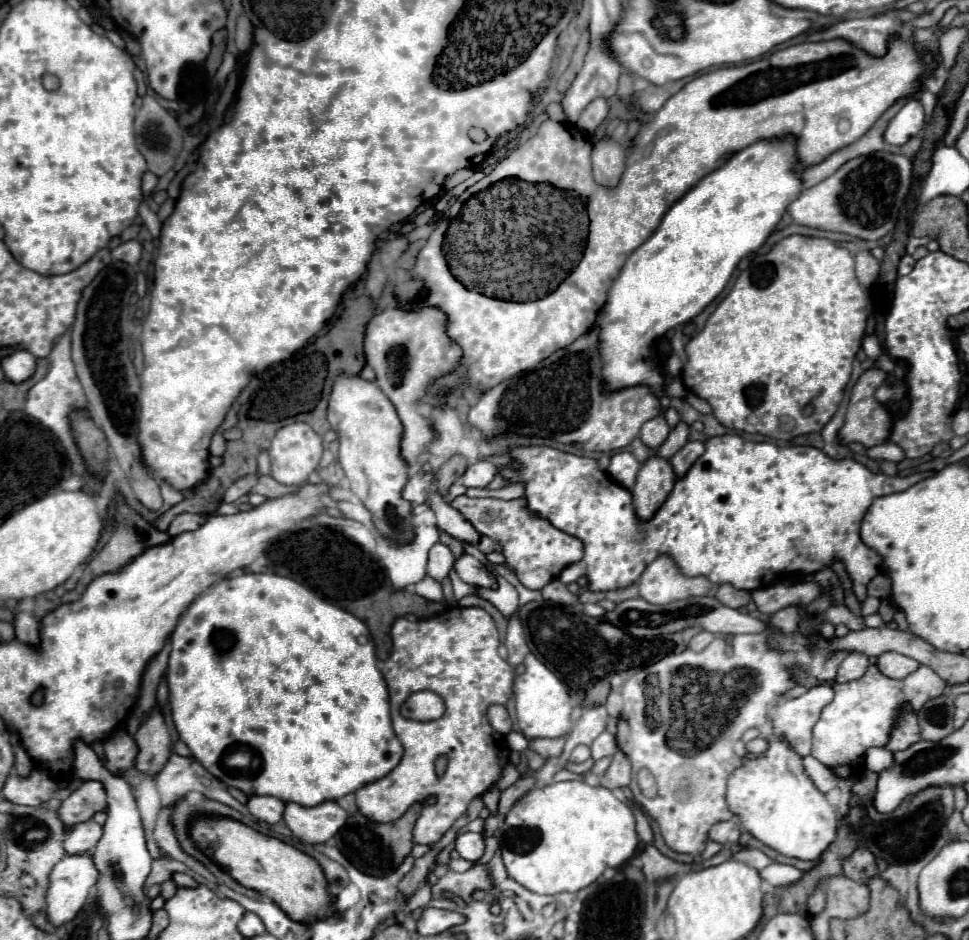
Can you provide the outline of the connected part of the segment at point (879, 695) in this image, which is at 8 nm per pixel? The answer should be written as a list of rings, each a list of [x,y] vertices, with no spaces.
[[[870,665],[864,677],[848,683],[834,685],[836,697],[830,705],[824,707],[818,723],[814,725],[814,739],[812,739],[812,757],[816,757],[826,767],[834,765],[850,765],[850,767],[862,767],[864,751],[868,747],[884,747],[888,741],[888,735],[892,731],[894,717],[904,701],[912,705],[914,711],[918,711],[928,699],[934,699],[944,693],[946,681],[940,679],[930,667],[920,665],[912,675],[908,675],[902,681],[888,679],[878,671],[876,665]]]

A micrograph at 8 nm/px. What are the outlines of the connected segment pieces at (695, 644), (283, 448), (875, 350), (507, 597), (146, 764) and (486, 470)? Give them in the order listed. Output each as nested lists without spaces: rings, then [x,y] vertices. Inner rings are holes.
[[[700,631],[700,633],[690,641],[690,649],[692,649],[692,651],[700,651],[700,649],[704,649],[712,639],[714,639],[714,633]]]
[[[302,421],[282,427],[268,449],[272,477],[284,485],[302,485],[318,467],[322,457],[322,437]]]
[[[874,335],[864,337],[862,349],[864,349],[864,353],[866,353],[870,359],[876,359],[876,357],[882,353],[882,347],[880,347],[880,343],[878,343],[878,339],[876,339]]]
[[[498,577],[496,583],[498,583],[496,589],[474,587],[474,593],[490,601],[504,617],[510,617],[510,611],[516,611],[516,605],[518,605],[518,591],[504,577]]]
[[[158,707],[148,715],[146,723],[138,729],[134,739],[140,749],[134,769],[148,777],[156,777],[156,773],[160,773],[160,769],[168,763],[168,757],[172,755],[170,735]]]
[[[476,461],[464,471],[464,475],[460,477],[460,483],[464,487],[486,487],[494,479],[496,471],[498,469],[490,461]]]

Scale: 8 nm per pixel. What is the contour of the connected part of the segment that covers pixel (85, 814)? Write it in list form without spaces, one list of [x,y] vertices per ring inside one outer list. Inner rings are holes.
[[[84,781],[80,789],[70,793],[70,797],[62,801],[58,815],[66,827],[72,827],[74,823],[86,821],[94,813],[104,811],[104,809],[106,809],[104,787],[98,781]]]

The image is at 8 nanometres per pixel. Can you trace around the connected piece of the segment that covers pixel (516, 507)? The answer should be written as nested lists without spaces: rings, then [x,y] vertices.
[[[460,495],[450,505],[458,509],[478,533],[488,535],[490,539],[500,543],[502,555],[506,557],[506,567],[512,569],[518,581],[528,589],[542,589],[552,579],[556,579],[566,565],[582,559],[580,539],[562,533],[560,529],[552,527],[546,519],[534,517],[526,509],[526,499],[502,501],[502,499],[488,499],[488,497],[470,499],[466,495]]]

